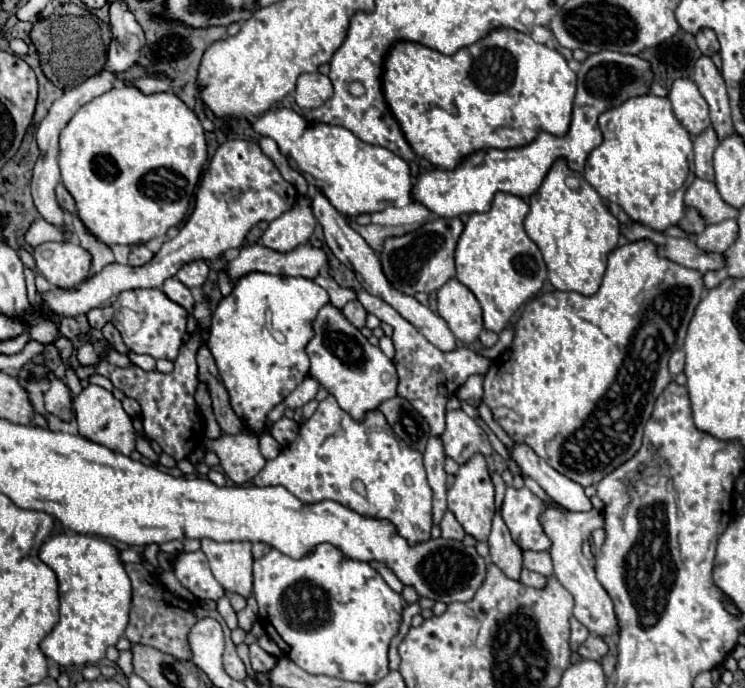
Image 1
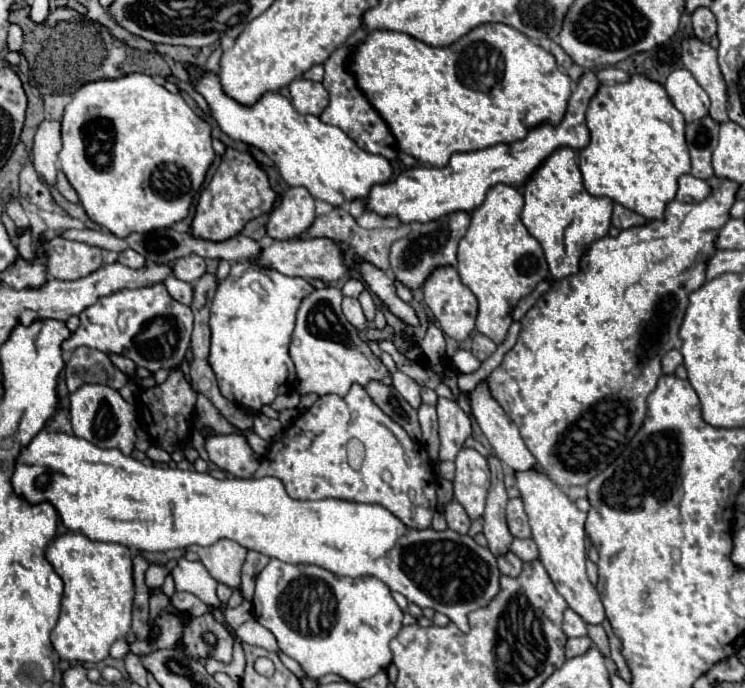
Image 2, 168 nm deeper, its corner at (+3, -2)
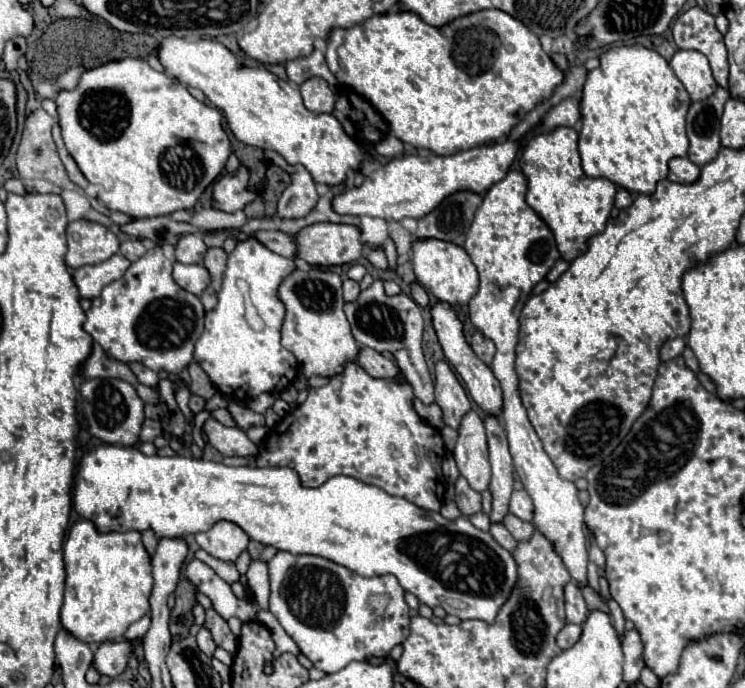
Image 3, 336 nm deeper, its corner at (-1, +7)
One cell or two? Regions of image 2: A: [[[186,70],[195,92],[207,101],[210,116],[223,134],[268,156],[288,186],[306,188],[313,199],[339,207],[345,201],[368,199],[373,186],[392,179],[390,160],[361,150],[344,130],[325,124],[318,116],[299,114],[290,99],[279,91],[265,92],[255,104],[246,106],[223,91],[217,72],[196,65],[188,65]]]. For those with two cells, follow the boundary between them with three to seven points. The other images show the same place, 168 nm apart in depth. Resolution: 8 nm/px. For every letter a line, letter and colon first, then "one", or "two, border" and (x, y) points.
A: one

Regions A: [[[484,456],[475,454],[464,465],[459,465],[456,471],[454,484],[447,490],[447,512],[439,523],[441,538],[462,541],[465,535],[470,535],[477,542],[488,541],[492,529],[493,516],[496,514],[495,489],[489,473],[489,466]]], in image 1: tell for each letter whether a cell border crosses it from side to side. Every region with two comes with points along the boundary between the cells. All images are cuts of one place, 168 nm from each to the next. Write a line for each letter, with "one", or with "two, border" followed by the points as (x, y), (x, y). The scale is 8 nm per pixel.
A: two, border (447, 511), (454, 516), (465, 534)

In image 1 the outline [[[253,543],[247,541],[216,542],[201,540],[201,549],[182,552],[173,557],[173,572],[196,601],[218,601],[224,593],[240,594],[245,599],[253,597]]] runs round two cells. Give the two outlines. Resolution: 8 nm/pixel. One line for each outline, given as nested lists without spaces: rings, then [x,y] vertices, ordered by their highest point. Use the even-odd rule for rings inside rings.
[[[201,540],[201,550],[208,558],[210,570],[216,581],[229,593],[240,594],[245,599],[253,597],[253,543],[247,541],[216,542]]]
[[[201,549],[182,552],[173,557],[173,572],[184,588],[195,596],[196,601],[218,601],[224,596],[224,588],[210,570],[208,558]]]

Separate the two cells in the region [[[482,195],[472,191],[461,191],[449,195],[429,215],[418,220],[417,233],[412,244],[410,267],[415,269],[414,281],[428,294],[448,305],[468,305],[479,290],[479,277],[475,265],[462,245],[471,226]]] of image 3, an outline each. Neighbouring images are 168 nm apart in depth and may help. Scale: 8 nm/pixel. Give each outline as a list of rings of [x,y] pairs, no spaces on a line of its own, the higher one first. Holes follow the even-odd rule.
[[[472,191],[449,195],[429,215],[419,218],[414,238],[447,241],[462,246],[481,202],[482,195]]]
[[[417,240],[412,244],[410,267],[415,269],[414,281],[418,282],[428,294],[448,305],[468,305],[479,290],[479,277],[469,254],[460,245],[440,240]]]

